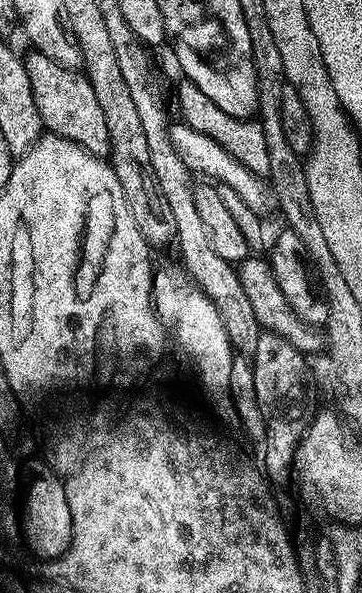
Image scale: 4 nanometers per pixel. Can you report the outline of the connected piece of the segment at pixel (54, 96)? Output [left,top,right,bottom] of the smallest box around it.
[23,51,109,158]

